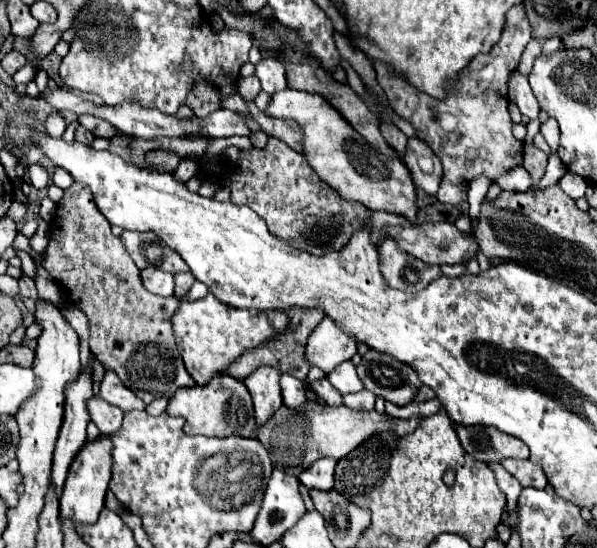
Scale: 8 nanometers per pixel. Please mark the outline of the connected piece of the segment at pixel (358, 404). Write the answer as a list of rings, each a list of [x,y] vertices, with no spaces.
[[[369,390],[347,394],[347,396],[343,396],[343,400],[345,400],[345,406],[349,406],[353,410],[373,410],[373,406],[375,406],[375,394],[371,394]]]

